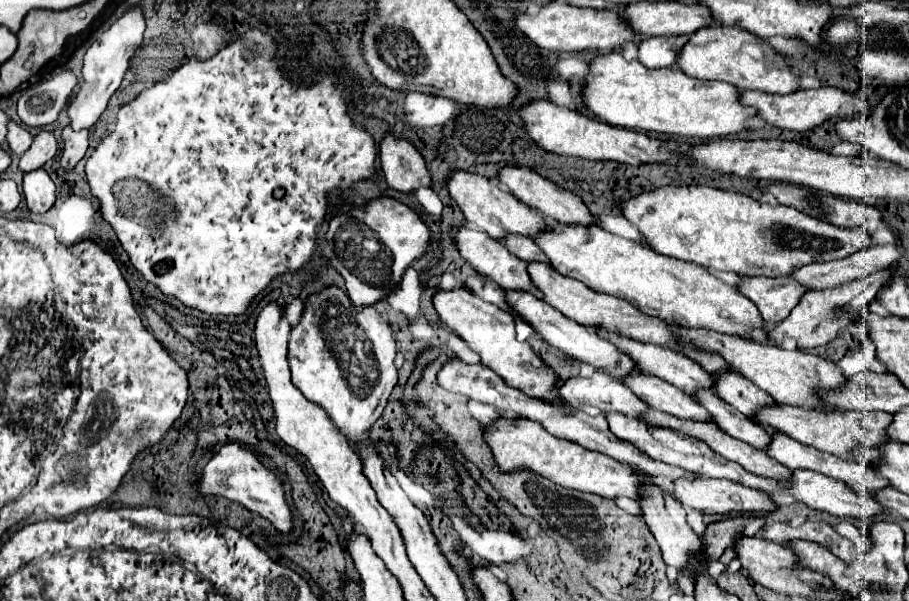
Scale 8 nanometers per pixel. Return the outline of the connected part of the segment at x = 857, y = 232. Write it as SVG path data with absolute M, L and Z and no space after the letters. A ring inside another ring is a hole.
M661 186L657 190L641 192L629 200L625 200L621 204L621 212L643 234L645 242L655 252L675 256L675 258L681 258L687 262L695 262L707 270L725 270L725 272L735 272L741 276L789 276L805 264L845 258L857 250L871 246L871 236L865 228L855 228L855 230L837 228L829 222L817 220L817 218L807 216L789 206L769 206L769 204L761 204L759 200L745 196L745 194L727 192L727 190L709 188L709 186ZM781 228L791 228L795 232L801 232L803 236L807 236L807 240L823 238L823 248L813 250L813 248L807 248L807 244L801 248L779 246L777 232Z

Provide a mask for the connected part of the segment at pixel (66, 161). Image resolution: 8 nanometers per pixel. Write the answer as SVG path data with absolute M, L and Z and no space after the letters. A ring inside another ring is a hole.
M71 126L63 128L63 154L61 154L61 166L73 168L87 152L89 146L89 130L73 130Z

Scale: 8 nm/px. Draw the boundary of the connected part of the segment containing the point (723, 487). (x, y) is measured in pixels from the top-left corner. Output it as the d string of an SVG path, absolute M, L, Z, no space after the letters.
M677 478L673 482L673 496L693 510L705 512L705 514L731 514L731 512L771 512L777 508L777 504L761 490L747 488L743 484L731 482L731 480L711 480L711 478Z

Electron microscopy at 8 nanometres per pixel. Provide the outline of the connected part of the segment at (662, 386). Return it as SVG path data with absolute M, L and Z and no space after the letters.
M633 370L633 374L627 374L625 378L619 380L625 382L625 386L629 386L629 390L633 390L633 394L637 394L651 408L663 410L679 418L711 420L707 410L701 408L697 402L693 402L693 398L689 398L685 392L677 390L673 384L657 376Z

